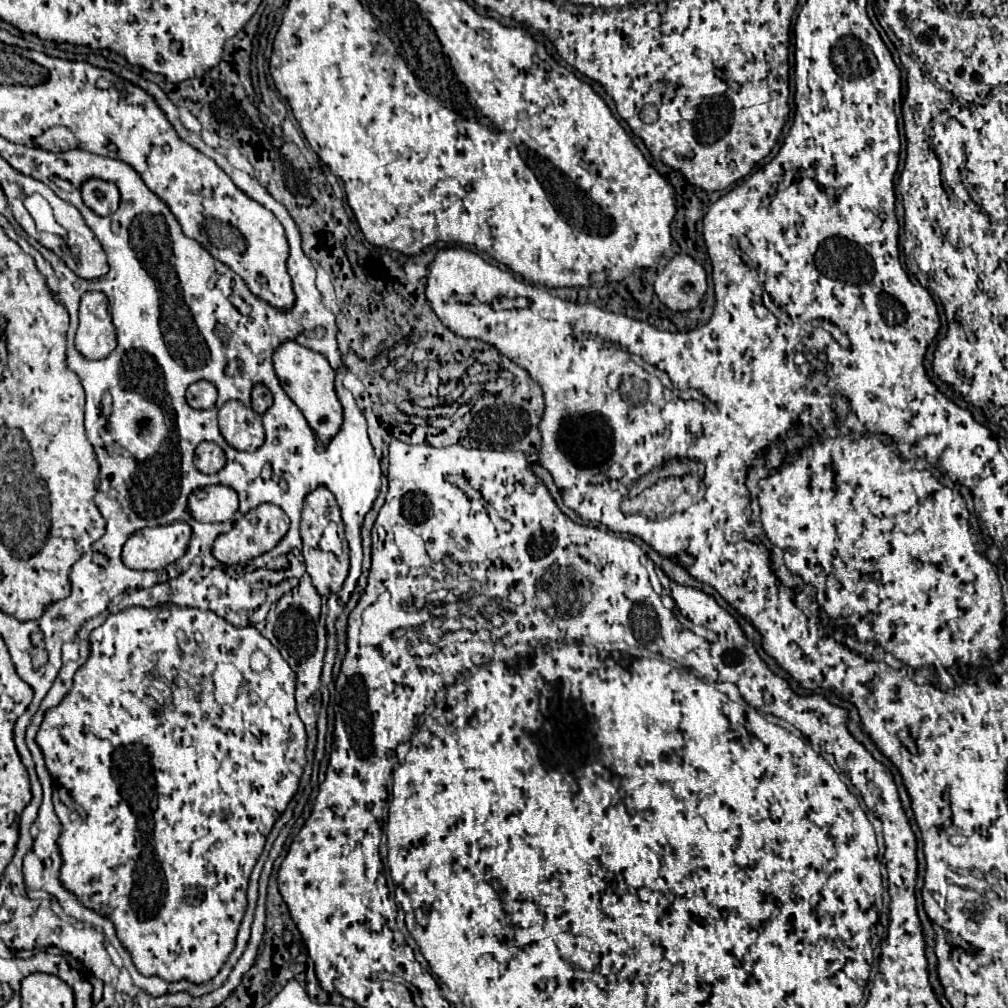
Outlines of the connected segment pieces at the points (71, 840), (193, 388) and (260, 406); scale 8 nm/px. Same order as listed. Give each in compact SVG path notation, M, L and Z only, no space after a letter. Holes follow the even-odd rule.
M175 604L169 614L161 612L159 606L131 606L111 614L91 632L89 642L89 660L75 672L69 694L45 712L35 738L53 778L53 804L55 814L61 820L61 836L57 840L63 858L59 874L61 886L73 892L83 906L103 914L115 924L121 944L127 948L135 968L139 968L143 976L159 976L167 982L209 982L235 948L237 930L247 910L247 882L251 870L263 852L267 834L295 796L307 764L307 734L297 716L293 698L295 672L255 626L237 628L215 612L179 608ZM151 640L163 640L173 644L173 648L165 648L165 644L151 648ZM257 648L265 650L271 658L269 668L263 672L253 672L249 668L251 652ZM179 650L185 652L185 670L173 668L173 672L169 672L169 690L179 690L179 696L163 696L165 714L155 716L151 698L145 696L145 688L151 686L151 668L159 662L177 662ZM223 660L235 662L235 666L243 670L241 694L233 706L217 704L215 698L197 698L189 688L177 684L175 672L187 672L191 662L203 664L203 672L197 676L207 678L209 668L215 668L217 662ZM155 754L161 754L161 760L183 760L183 770L175 768L175 772L183 772L183 786L187 790L197 790L197 812L191 810L191 800L183 800L183 832L175 828L165 828L163 836L161 830L149 832L157 824L153 820L157 810L153 778Z
M195 382L187 388L187 404L191 408L199 408L199 410L207 410L213 408L217 400L217 390L211 382Z
M257 384L251 392L251 408L257 412L257 414L263 414L269 406L273 404L273 396L271 392L263 386L263 384Z

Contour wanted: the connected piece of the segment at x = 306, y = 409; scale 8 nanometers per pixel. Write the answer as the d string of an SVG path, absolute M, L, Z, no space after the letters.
M287 340L275 350L273 366L275 366L275 374L279 378L281 388L299 406L299 410L303 412L303 416L307 418L307 422L319 436L321 444L327 444L327 440L331 440L331 436L339 432L341 422L343 422L343 410L341 410L341 404L333 388L335 370L329 366L327 358L315 350L309 350L297 344L295 340Z

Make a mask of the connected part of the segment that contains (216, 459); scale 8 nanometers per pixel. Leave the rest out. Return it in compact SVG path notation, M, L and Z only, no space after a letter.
M201 442L197 448L195 448L195 468L203 474L215 474L223 468L223 464L227 462L225 456L223 456L223 450L213 444L213 442Z

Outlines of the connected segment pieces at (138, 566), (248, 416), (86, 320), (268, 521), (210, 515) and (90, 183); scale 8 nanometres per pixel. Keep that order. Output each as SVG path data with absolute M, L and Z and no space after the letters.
M185 522L137 530L123 544L123 564L133 570L165 568L185 554L189 538L191 526Z
M229 400L219 410L219 430L229 446L243 452L255 452L265 440L259 416L239 400Z
M87 292L81 298L79 328L75 336L75 348L87 360L103 360L117 346L115 326L111 324L109 302L103 292Z
M259 504L257 508L249 510L245 516L239 516L229 532L217 536L217 540L213 544L213 556L227 566L247 562L247 560L257 558L257 556L269 552L271 548L275 548L277 542L287 534L287 528L289 528L289 518L279 506Z
M207 486L189 496L187 510L197 522L227 522L237 514L239 498L233 488Z
M91 178L81 188L83 202L99 216L111 216L119 208L119 190L115 184L99 178Z

